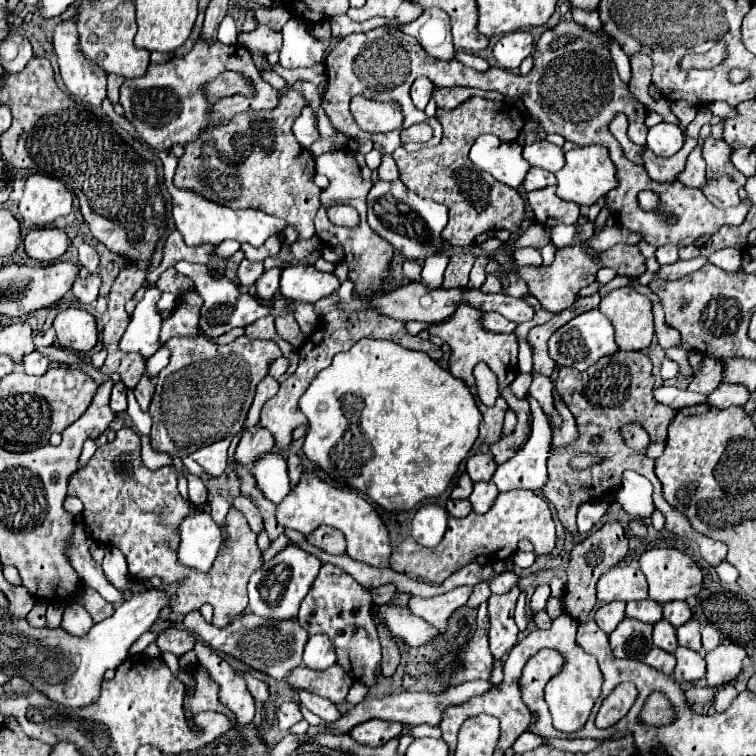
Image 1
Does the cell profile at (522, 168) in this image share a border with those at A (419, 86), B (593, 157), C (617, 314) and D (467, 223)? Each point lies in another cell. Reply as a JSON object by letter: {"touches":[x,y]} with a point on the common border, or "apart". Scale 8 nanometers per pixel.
{"A":"apart","B":"apart","C":"apart","D":{"touches":[485,171]}}

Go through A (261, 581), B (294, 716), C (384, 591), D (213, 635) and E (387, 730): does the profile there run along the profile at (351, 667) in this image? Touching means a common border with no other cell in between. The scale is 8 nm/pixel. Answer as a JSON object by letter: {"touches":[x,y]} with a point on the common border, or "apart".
{"A":{"touches":[308,591]},"B":"apart","C":{"touches":[371,596]},"D":{"touches":[301,627]},"E":"apart"}

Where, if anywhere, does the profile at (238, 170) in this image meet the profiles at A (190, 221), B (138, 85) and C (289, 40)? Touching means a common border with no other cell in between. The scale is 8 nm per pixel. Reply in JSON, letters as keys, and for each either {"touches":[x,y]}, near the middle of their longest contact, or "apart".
{"A":{"touches":[222,203]},"B":{"touches":[235,117]},"C":{"touches":[291,68]}}

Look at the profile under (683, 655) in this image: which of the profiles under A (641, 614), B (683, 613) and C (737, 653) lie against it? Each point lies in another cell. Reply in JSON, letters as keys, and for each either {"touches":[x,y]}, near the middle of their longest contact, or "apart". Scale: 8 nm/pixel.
{"A":"apart","B":"apart","C":{"touches":[705,665]}}

